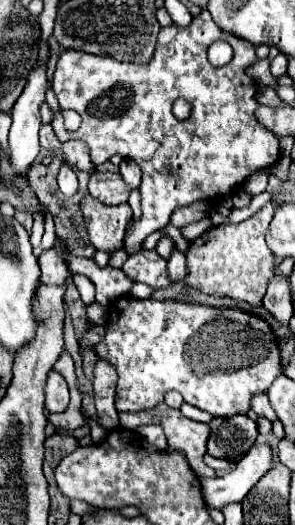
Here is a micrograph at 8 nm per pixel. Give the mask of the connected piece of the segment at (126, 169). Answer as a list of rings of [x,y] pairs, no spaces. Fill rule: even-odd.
[[[122,160],[120,174],[122,174],[124,182],[130,186],[130,190],[140,186],[140,168],[136,168],[136,164],[132,164],[132,160]]]

